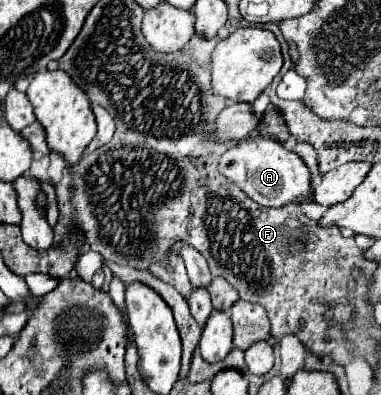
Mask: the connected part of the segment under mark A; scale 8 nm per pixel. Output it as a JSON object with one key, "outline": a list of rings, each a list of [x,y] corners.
{"outline":[[[249,139],[241,145],[223,153],[219,171],[235,181],[255,203],[267,207],[285,207],[289,203],[297,203],[297,199],[313,199],[313,185],[311,185],[311,171],[301,161],[301,157],[293,151],[287,151],[275,139]]]}

